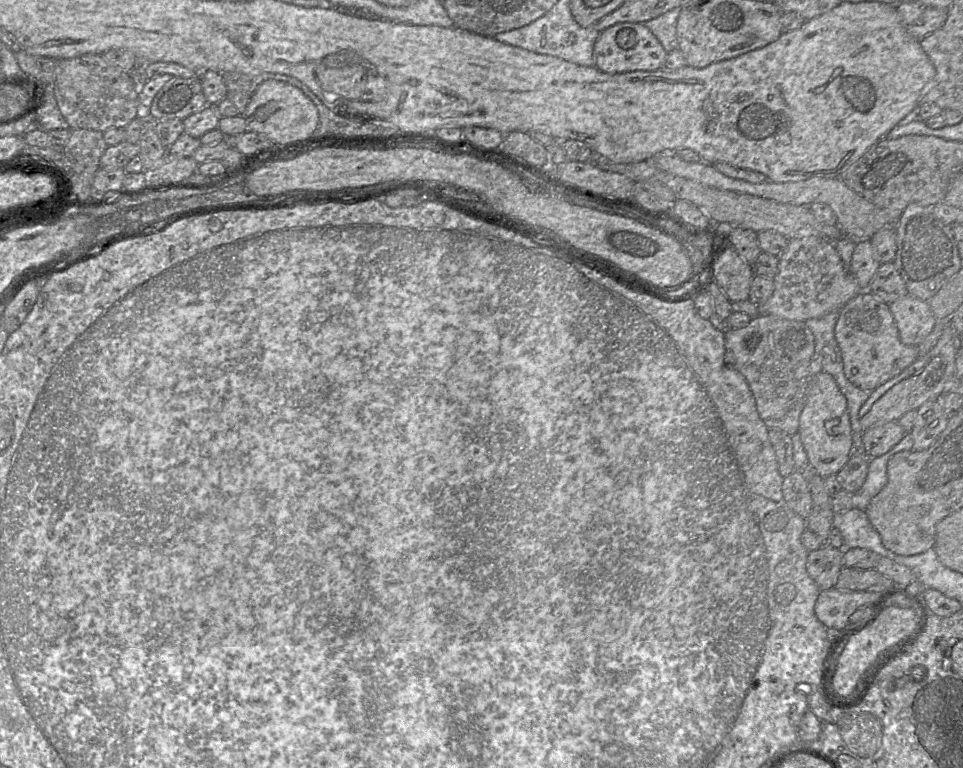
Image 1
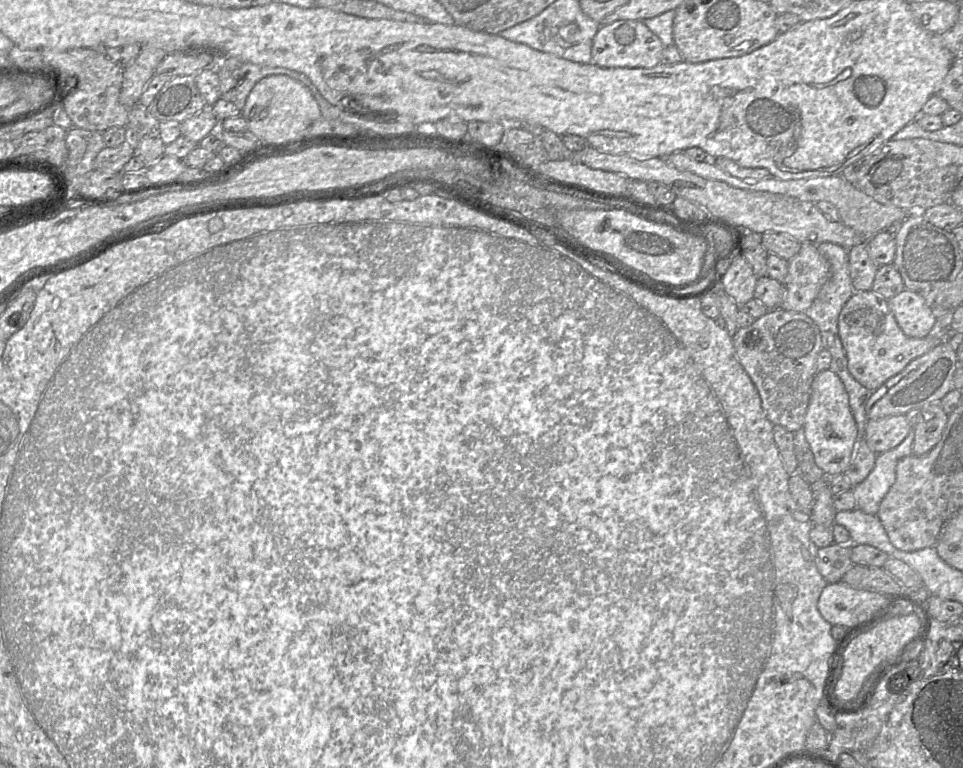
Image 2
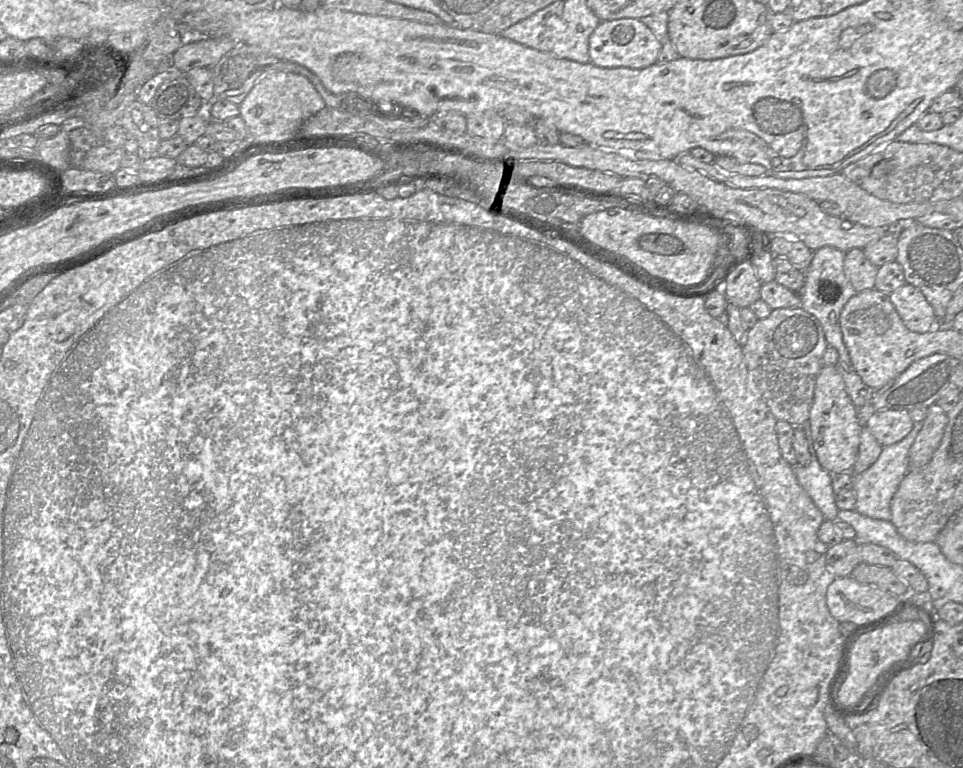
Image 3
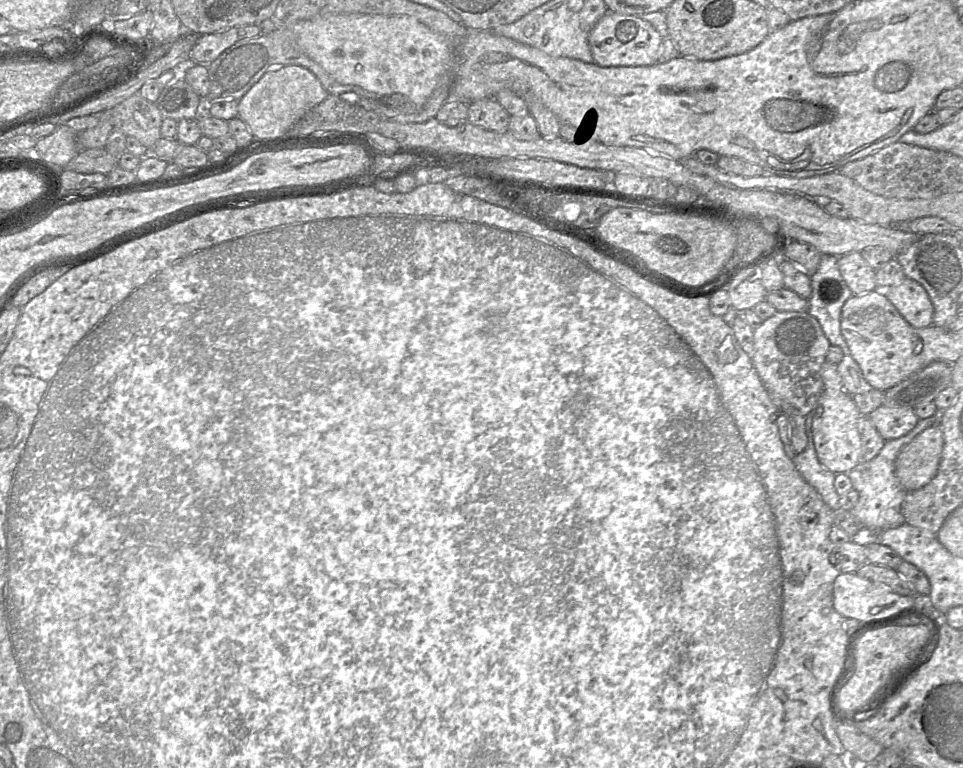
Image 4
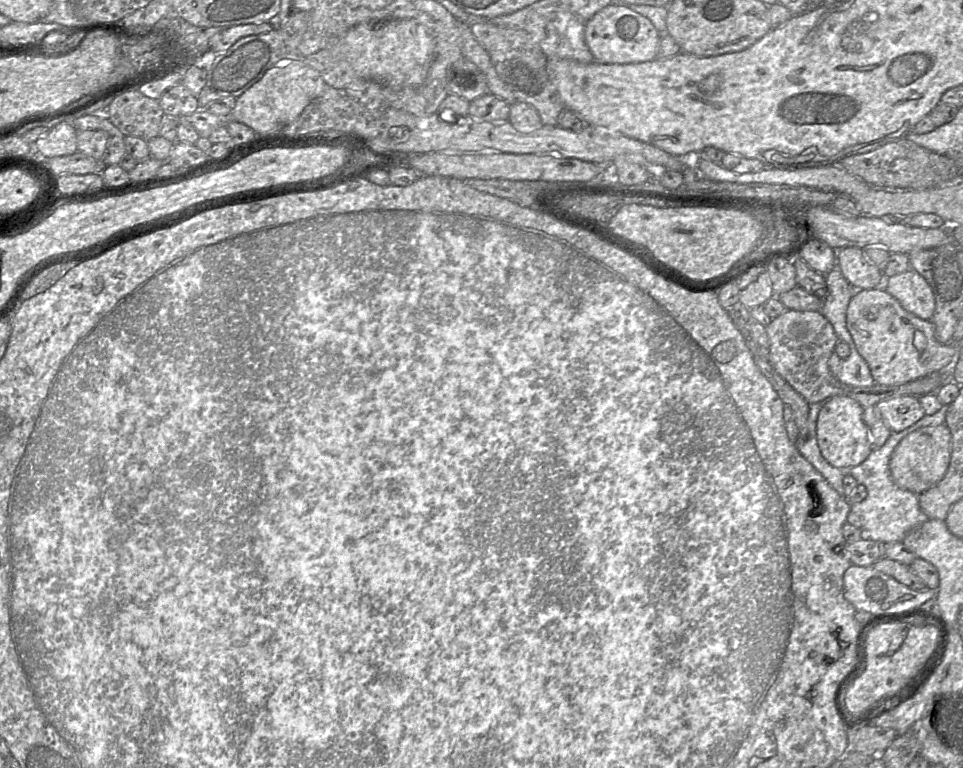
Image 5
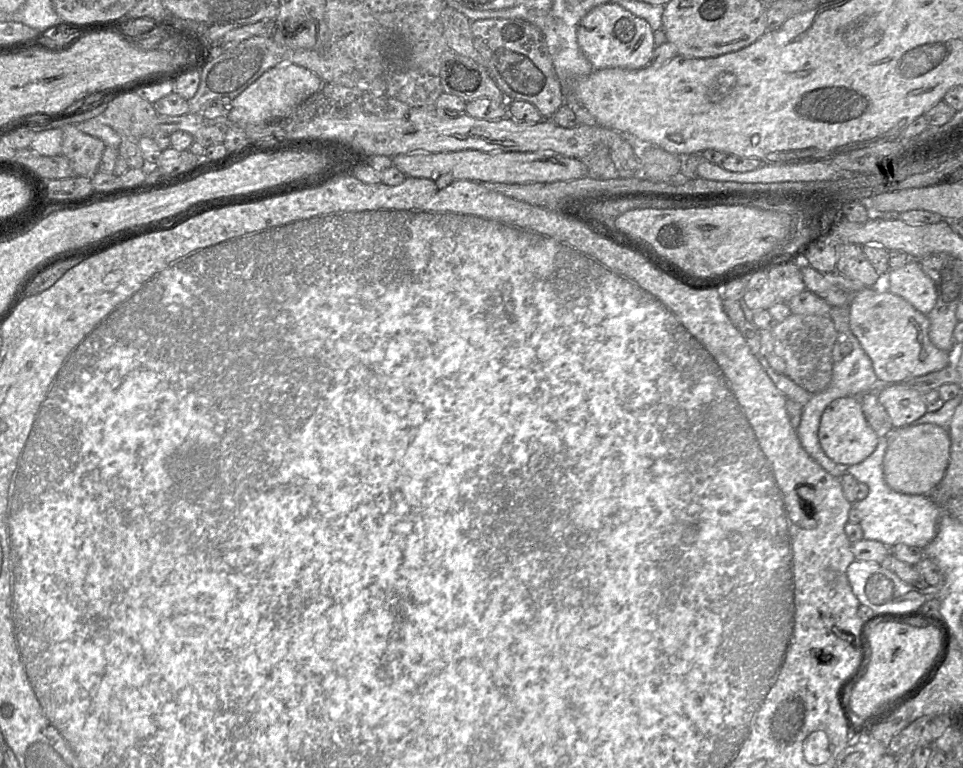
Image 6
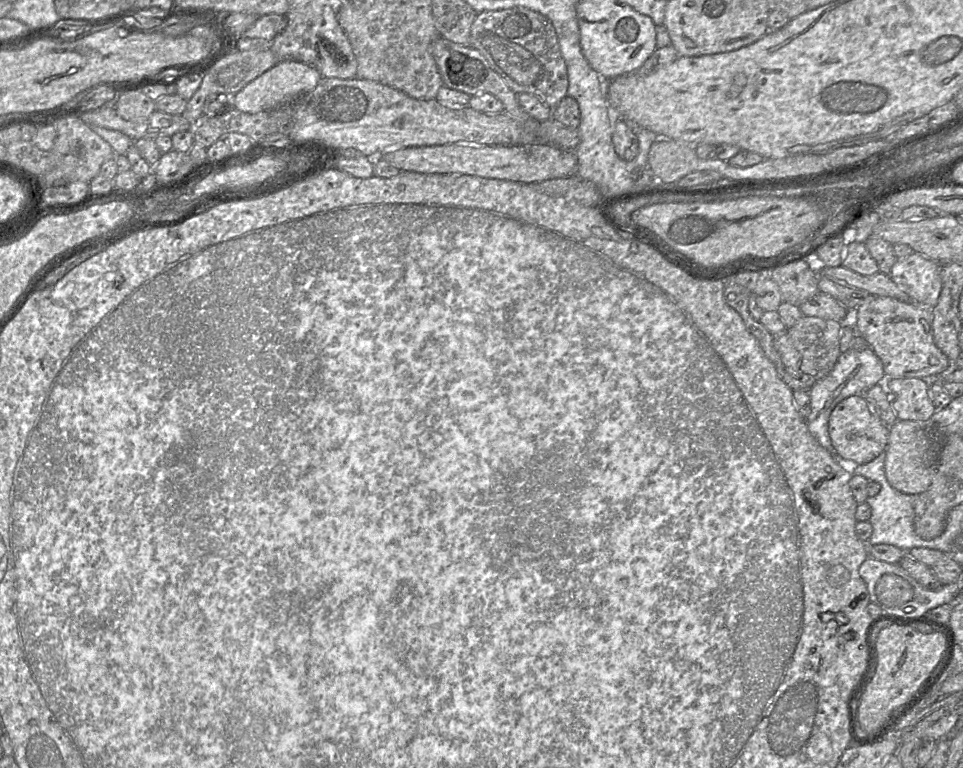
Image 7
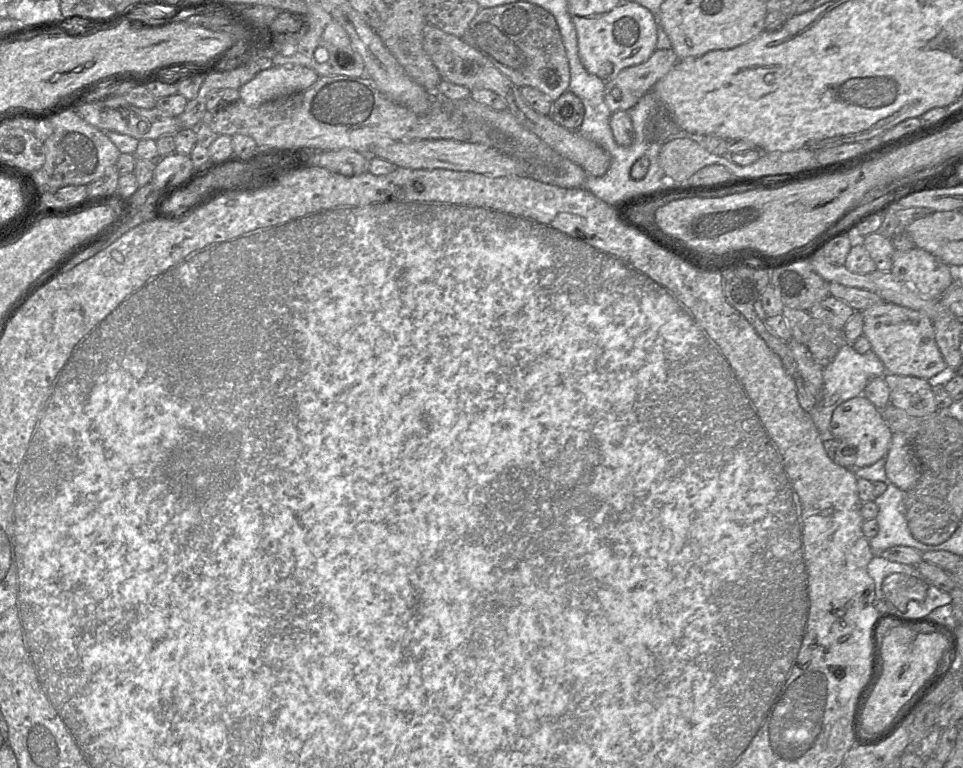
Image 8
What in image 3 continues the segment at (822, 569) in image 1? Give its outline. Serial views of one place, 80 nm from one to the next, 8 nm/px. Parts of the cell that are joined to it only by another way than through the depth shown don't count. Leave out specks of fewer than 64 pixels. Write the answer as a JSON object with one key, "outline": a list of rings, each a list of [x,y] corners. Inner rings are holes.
{"outline":[[[857,539],[843,540],[827,549],[826,563],[829,571],[836,577],[850,576],[852,570],[861,562]]]}

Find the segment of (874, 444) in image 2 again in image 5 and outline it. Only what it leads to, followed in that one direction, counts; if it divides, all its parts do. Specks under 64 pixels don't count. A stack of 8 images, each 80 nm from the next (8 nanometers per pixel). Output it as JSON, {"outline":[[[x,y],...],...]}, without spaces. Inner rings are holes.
{"outline":[[[910,395],[881,401],[875,407],[892,433],[909,428],[925,415],[919,397]]]}

